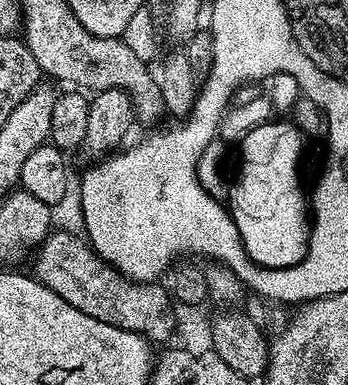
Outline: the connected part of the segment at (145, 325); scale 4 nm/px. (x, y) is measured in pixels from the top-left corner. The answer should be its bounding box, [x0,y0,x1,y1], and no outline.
[34,228,174,344]

